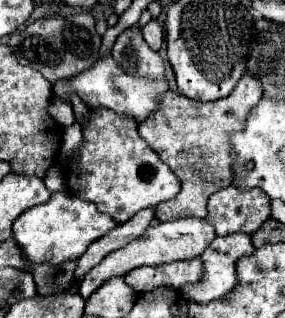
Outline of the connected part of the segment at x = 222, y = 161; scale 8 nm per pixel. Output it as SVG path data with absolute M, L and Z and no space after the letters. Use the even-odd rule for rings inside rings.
M246 74L236 84L234 92L230 92L230 96L226 96L226 98L222 98L218 102L194 102L194 100L186 98L184 94L172 92L172 90L166 90L164 94L158 96L160 108L156 112L152 112L138 126L138 132L150 144L150 148L154 148L154 152L160 156L160 160L170 166L170 170L178 176L178 180L182 184L182 192L178 192L178 196L174 196L172 200L162 202L162 204L156 206L156 218L160 222L170 222L170 220L178 220L178 218L186 218L186 216L204 218L206 216L206 200L208 200L208 196L232 184L236 174L234 174L230 136L234 132L242 132L244 130L246 116L258 104L260 98L262 98L262 86L258 84L258 80L254 80L254 76L246 76Z

